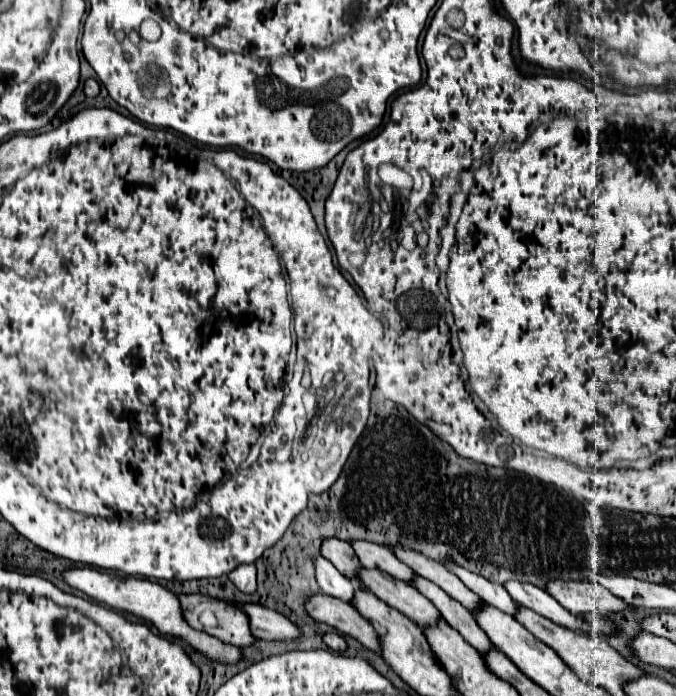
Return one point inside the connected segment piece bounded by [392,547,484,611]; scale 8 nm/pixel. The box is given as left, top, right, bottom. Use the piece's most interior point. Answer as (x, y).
(425, 567)

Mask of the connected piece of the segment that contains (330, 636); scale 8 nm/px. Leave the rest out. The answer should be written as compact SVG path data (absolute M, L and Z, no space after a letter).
M326 633L326 635L324 635L324 643L326 643L332 651L346 651L346 649L348 649L346 639L344 639L342 635L338 635L338 633Z

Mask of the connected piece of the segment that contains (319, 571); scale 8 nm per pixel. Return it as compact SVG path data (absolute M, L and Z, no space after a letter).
M316 557L316 581L322 589L322 593L330 597L338 597L342 601L352 601L354 597L354 585L350 579L346 579L328 559Z

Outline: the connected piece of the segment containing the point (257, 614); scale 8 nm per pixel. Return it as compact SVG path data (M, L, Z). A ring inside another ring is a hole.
M240 605L250 617L250 627L256 639L266 641L296 641L302 637L302 631L282 613L266 609L262 605Z

